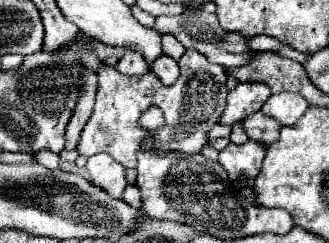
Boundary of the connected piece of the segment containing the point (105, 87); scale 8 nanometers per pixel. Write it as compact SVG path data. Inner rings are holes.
M184 51L178 65L180 77L172 87L164 87L153 71L129 77L120 75L110 65L100 67L96 73L98 87L94 111L78 143L80 155L90 157L94 153L106 151L126 169L136 167L136 151L142 147L142 137L148 133L146 129L138 127L138 117L152 105L160 107L166 119L164 129L154 133L158 149L198 153L206 143L206 133L212 129L212 125L218 123L218 117L226 107L226 71L220 65L212 65L198 51Z

